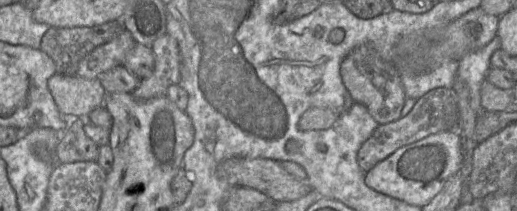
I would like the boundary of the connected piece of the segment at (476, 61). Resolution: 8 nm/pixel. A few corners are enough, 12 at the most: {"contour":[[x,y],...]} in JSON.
{"contour":[[498,36],[459,61],[457,79],[470,91],[471,107],[480,114],[480,89],[501,48]]}

